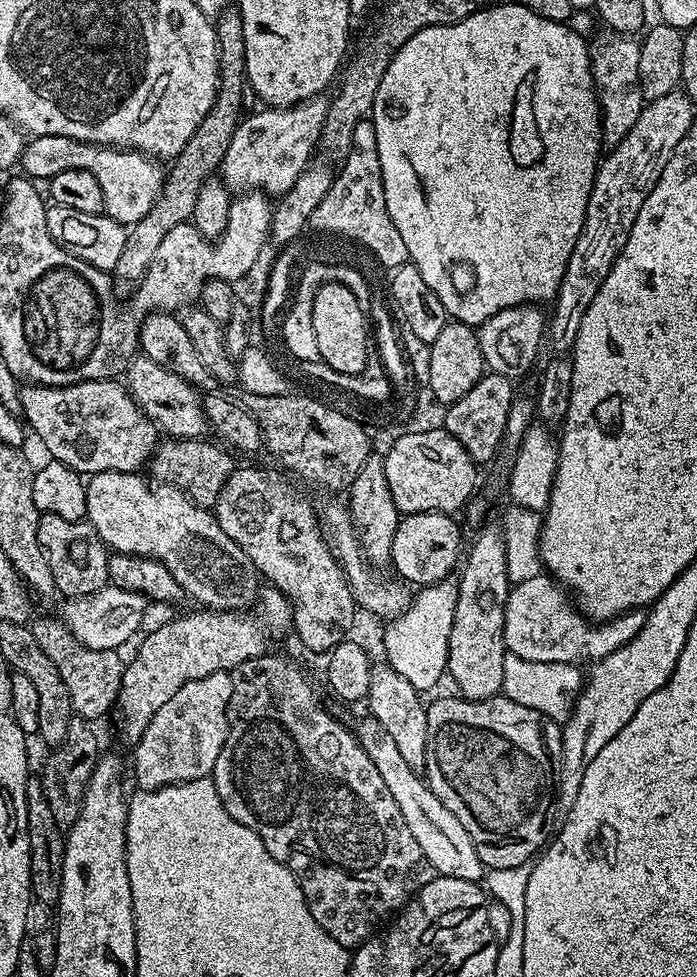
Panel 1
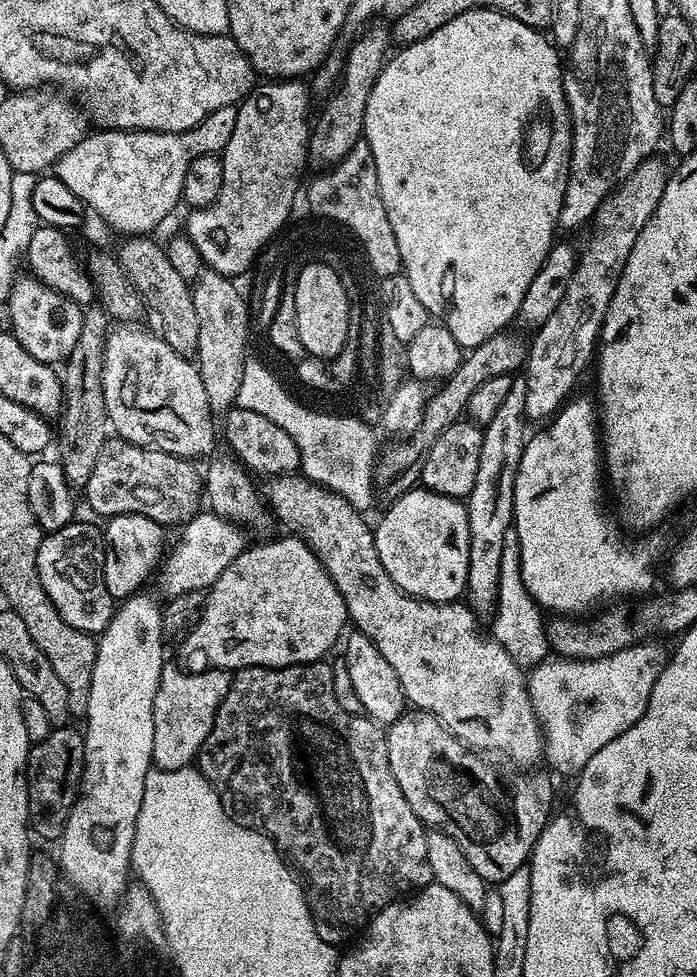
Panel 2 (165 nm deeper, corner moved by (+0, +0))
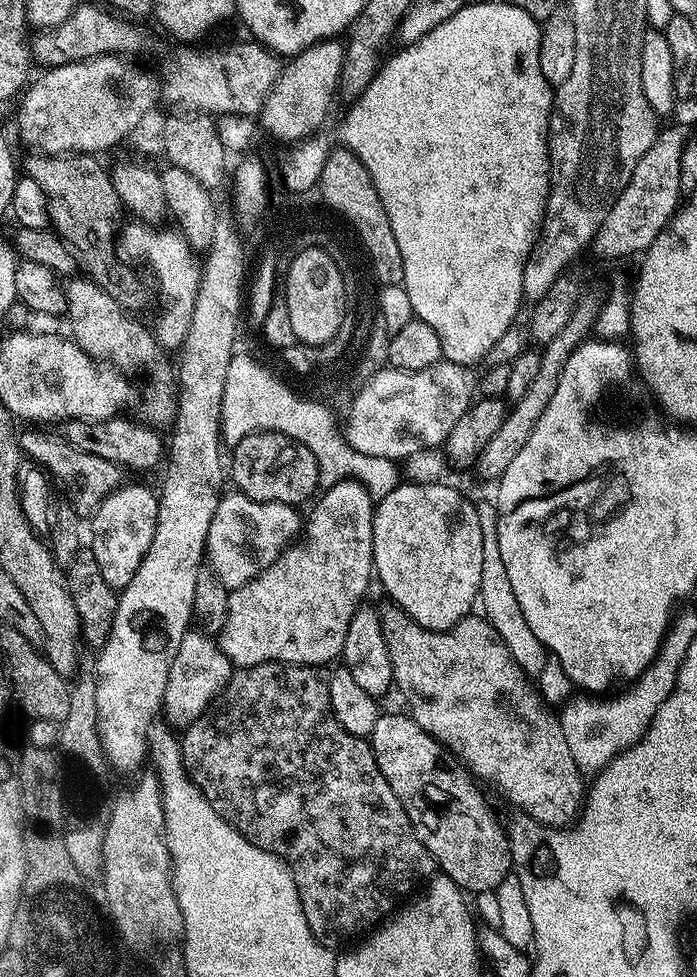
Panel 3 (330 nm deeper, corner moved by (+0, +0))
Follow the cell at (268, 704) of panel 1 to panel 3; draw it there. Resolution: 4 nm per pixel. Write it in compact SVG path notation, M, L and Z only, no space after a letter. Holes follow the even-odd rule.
M279 662L236 668L228 679L228 685L209 704L204 715L199 716L193 724L183 729L180 736L180 753L189 779L204 795L206 802L214 806L217 814L234 830L243 834L251 844L267 852L273 852L279 860L288 865L290 874L294 878L294 886L298 890L298 898L302 902L302 914L306 918L306 926L310 926L316 941L319 944L337 946L336 944L342 943L343 940L355 941L371 933L405 899L403 896L419 880L427 881L437 871L437 866L436 861L426 850L426 846L422 846L422 842L414 834L410 818L402 802L398 802L398 794L394 794L394 790L390 790L390 782L382 778L382 770L378 770L378 762L374 758L371 743L363 736L355 736L347 732L334 718L330 706L328 681L323 675L320 677L320 672L321 669L316 666Z

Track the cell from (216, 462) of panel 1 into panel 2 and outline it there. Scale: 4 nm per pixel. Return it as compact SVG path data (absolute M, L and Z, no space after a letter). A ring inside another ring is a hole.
M109 438L102 446L102 454L98 454L98 462L94 462L94 470L90 470L90 482L86 482L82 496L88 499L89 506L103 518L133 512L154 518L154 522L165 526L180 526L202 508L202 472L192 464L195 463L183 456L159 452L156 448L143 448L119 438Z

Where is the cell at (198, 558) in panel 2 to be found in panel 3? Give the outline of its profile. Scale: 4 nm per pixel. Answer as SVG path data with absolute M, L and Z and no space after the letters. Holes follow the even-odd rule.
M232 490L230 494L221 495L218 502L218 510L214 510L214 522L210 522L210 534L208 535L208 547L206 549L206 560L213 572L218 574L218 578L228 589L241 588L246 586L246 582L253 580L258 574L262 574L275 562L284 552L293 547L297 543L296 535L302 532L302 516L299 516L297 509L290 504L275 504L274 502L254 502L250 498L246 498L241 492Z

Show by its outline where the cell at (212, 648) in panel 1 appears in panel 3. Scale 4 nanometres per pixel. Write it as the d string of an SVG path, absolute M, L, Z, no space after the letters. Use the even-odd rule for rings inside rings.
M339 480L336 484L325 487L311 508L312 513L306 516L308 545L305 548L289 548L265 572L246 582L246 586L231 589L228 593L228 617L226 626L218 633L218 643L236 668L273 662L325 666L324 664L328 663L331 665L331 660L335 656L337 659L344 651L346 630L350 630L350 618L354 618L354 610L361 607L363 600L360 599L367 594L368 583L371 580L373 583L374 580L374 501L364 484L357 480Z

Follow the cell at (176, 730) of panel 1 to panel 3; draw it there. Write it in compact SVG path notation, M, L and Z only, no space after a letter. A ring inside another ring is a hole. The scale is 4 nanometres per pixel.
M203 630L188 631L182 638L182 646L178 646L178 654L174 654L164 691L162 712L173 729L183 730L203 716L209 704L228 685L233 671L232 661L209 633Z

